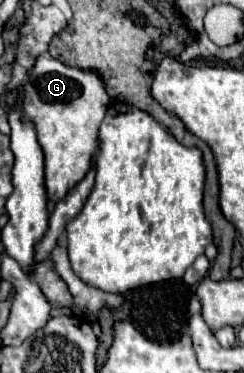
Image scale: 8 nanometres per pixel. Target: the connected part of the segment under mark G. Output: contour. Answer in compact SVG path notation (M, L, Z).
M40 54L30 70L28 82L24 84L24 96L20 104L22 122L34 122L38 142L44 150L46 158L46 192L52 202L62 200L70 188L74 188L90 170L94 154L98 150L98 124L102 122L110 98L102 88L102 80L94 76L94 72L78 72L78 68L70 68L60 60L54 60L50 54Z

